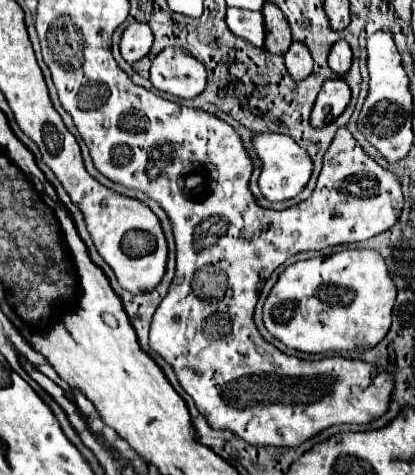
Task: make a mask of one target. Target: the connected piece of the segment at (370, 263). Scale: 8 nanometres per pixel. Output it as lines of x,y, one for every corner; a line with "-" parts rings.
345,249
329,257
313,257
289,265
277,279
263,305
263,325
283,345
303,353
327,351
365,351
375,347
391,325
391,309
397,289
389,277
387,265
377,251

